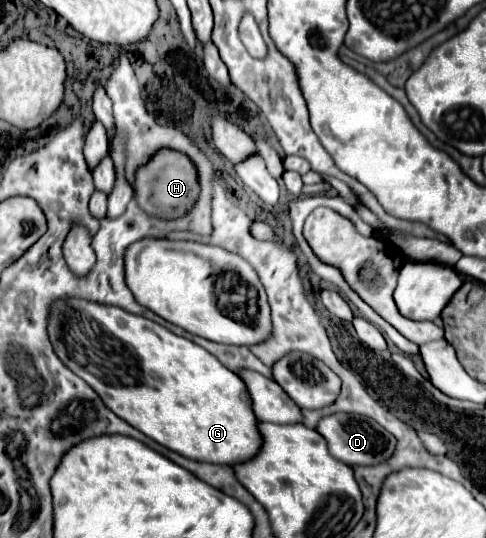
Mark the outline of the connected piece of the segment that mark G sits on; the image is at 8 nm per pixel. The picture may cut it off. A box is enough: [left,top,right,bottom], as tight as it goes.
[48,300,262,466]

